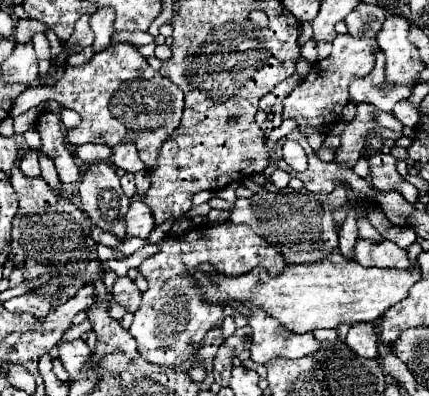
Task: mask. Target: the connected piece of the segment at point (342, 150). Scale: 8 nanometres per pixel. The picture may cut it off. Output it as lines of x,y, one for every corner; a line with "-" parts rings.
368,102
364,104
356,104
356,116
350,122
344,122
344,130
340,134
340,148
336,150
336,162
342,168
354,168
354,164
358,162
358,156
362,154
362,146
364,146
364,138
371,134
379,134
385,139
399,139
402,134
388,130
384,126
378,124
378,120
374,118
376,108

